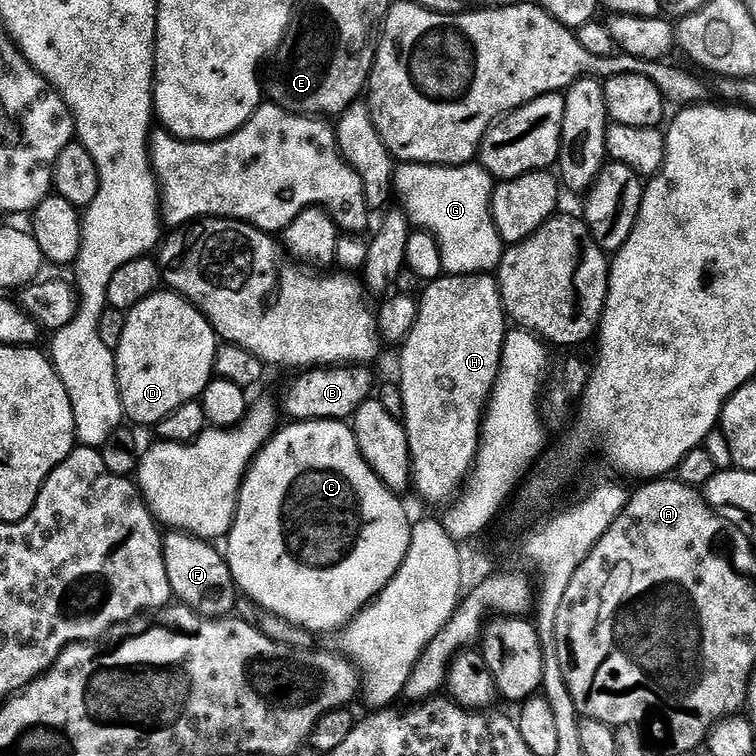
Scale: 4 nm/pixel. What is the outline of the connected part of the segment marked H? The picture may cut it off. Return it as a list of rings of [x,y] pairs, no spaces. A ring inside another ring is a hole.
[[[445,274],[431,281],[419,293],[416,321],[399,352],[400,396],[404,399],[402,423],[414,461],[414,484],[417,489],[420,487],[422,495],[448,496],[467,481],[476,451],[480,448],[482,421],[500,373],[504,338],[509,331],[510,320],[505,313],[504,300],[500,296],[500,285],[495,275]]]

